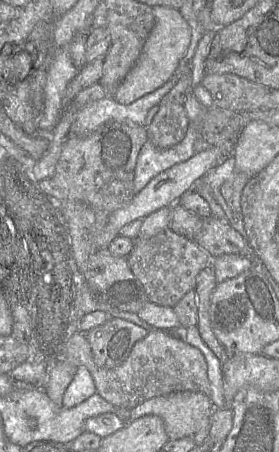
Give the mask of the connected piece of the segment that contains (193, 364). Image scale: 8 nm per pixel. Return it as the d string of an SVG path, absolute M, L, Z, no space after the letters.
M160 329L151 330L139 340L127 360L113 369L101 368L96 364L87 333L70 334L55 358L76 367L85 366L92 374L97 393L117 408L132 409L152 398L181 391L201 392L211 396L207 362L202 352Z

